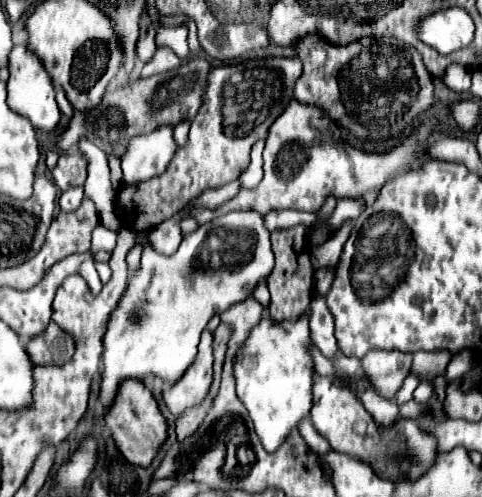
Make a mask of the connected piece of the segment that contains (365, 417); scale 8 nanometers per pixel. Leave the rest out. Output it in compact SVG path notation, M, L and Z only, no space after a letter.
M315 374L315 384L313 384L311 422L313 422L315 430L329 442L329 446L333 450L349 454L359 460L365 460L379 474L385 474L385 478L389 478L389 474L399 474L389 480L397 480L397 478L417 480L421 474L427 472L427 468L435 460L435 444L437 442L435 442L435 438L423 434L417 428L415 420L399 418L399 422L393 428L379 432L371 414L363 408L363 404L359 404L359 398L351 390L343 390L339 386L333 388L333 380L321 378L319 374Z

